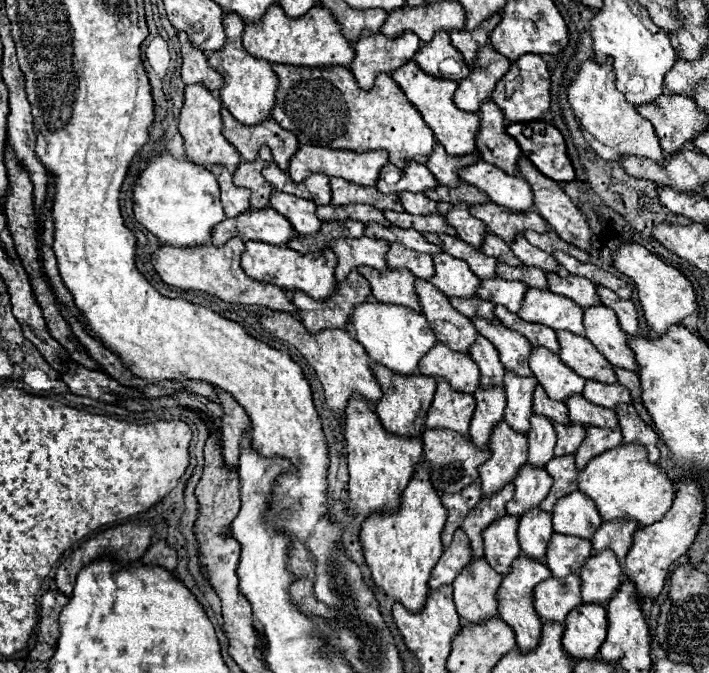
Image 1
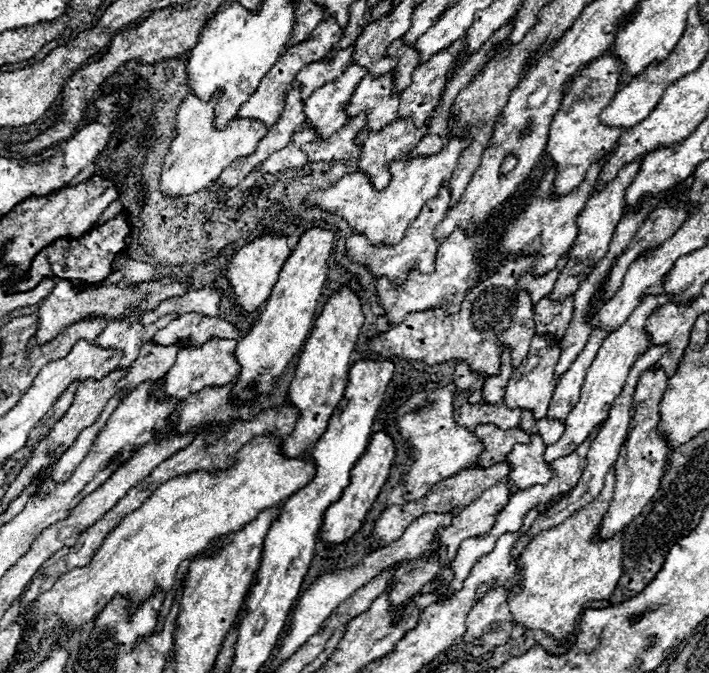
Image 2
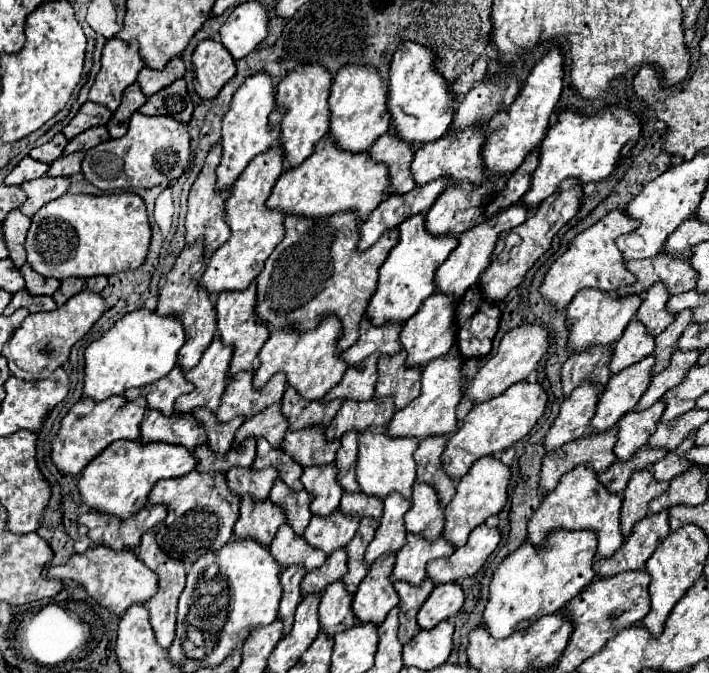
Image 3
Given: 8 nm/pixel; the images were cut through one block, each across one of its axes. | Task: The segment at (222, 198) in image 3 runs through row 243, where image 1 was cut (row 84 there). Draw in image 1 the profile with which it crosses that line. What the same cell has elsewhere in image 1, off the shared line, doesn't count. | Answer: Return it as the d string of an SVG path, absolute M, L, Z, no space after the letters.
M178 32L178 38L180 38L180 44L182 44L182 80L186 86L192 86L192 84L204 84L210 92L218 94L222 90L222 78L220 74L216 74L212 70L212 66L208 66L208 58L204 56L202 50L194 48L186 34L184 32Z

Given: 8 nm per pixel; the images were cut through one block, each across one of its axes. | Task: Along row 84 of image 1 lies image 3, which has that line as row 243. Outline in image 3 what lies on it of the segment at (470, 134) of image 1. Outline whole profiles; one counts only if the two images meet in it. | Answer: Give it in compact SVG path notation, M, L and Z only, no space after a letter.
M416 214L416 218L408 218L408 222L402 222L398 226L398 230L400 230L400 240L380 268L378 290L372 296L370 306L366 310L366 316L376 326L386 322L406 322L410 316L414 316L422 306L422 302L434 294L432 278L438 266L458 246L456 238L432 238L424 228L424 214Z

